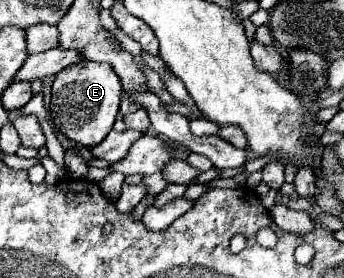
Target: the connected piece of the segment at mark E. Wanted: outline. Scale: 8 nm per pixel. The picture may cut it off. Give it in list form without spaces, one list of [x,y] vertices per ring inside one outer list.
[[[90,60],[78,62],[58,72],[52,84],[52,104],[50,104],[52,122],[74,144],[84,148],[94,148],[112,130],[114,120],[118,116],[120,98],[122,98],[122,86],[112,66]]]

